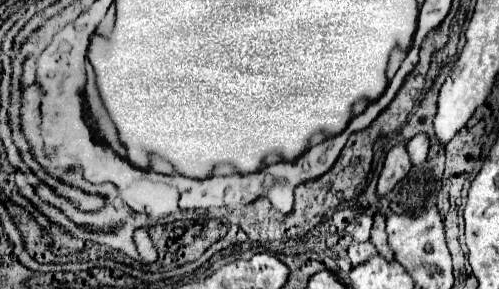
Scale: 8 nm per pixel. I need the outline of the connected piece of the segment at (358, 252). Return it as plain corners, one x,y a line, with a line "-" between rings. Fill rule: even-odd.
353,242
353,244
349,246
349,250
347,250
347,256
349,256
349,260
351,260
351,266
363,264
363,262
367,262
369,258
373,258
375,254
377,254
377,252
373,250
373,244
371,244
371,242
361,242
361,244

